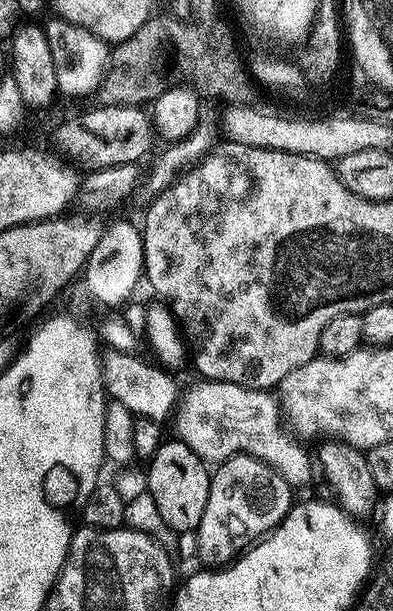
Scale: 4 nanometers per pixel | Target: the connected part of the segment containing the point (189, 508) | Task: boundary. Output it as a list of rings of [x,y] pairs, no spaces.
[[[179,439],[165,440],[156,448],[156,454],[147,462],[148,494],[153,497],[157,507],[157,513],[165,526],[169,525],[176,535],[182,533],[195,533],[202,523],[202,511],[204,500],[210,495],[210,483],[212,482],[209,468],[200,460],[200,457],[189,445]]]

